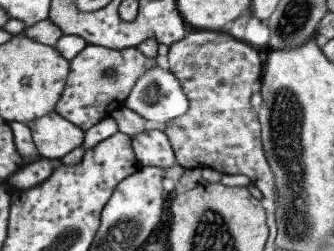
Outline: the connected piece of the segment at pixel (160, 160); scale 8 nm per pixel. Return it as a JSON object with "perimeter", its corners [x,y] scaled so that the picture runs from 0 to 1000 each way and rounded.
{"perimeter":[[[434,518],[392,542],[395,598],[428,669],[470,661],[482,677],[527,653],[518,594],[491,522]]]}

